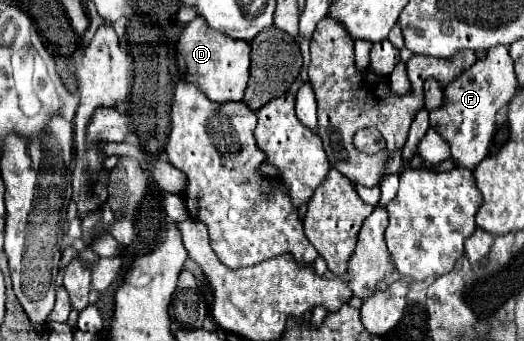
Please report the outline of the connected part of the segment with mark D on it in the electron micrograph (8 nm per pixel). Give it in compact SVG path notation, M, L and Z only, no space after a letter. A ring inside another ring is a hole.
M197 17L183 29L177 41L177 67L181 79L199 87L215 103L241 101L249 79L249 43L215 33Z

